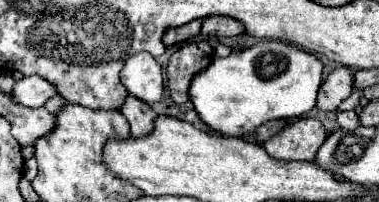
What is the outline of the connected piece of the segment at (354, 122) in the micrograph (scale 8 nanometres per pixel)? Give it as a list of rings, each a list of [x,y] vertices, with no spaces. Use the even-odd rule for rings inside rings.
[[[345,111],[345,113],[337,113],[337,123],[341,129],[355,129],[359,127],[359,115],[355,111]]]

